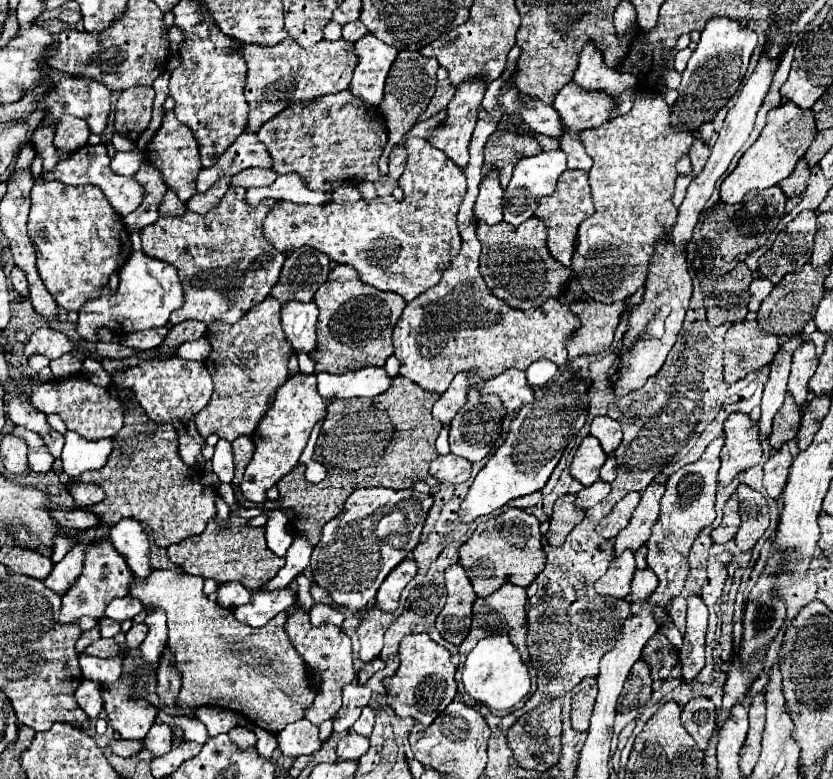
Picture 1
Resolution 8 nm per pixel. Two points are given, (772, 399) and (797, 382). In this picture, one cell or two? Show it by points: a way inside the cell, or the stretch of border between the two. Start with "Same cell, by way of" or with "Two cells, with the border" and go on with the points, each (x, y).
Two cells, with the border (788, 391), (788, 379), (790, 376), (793, 354), (795, 353), (795, 350), (797, 350), (799, 346), (802, 346), (806, 341)

